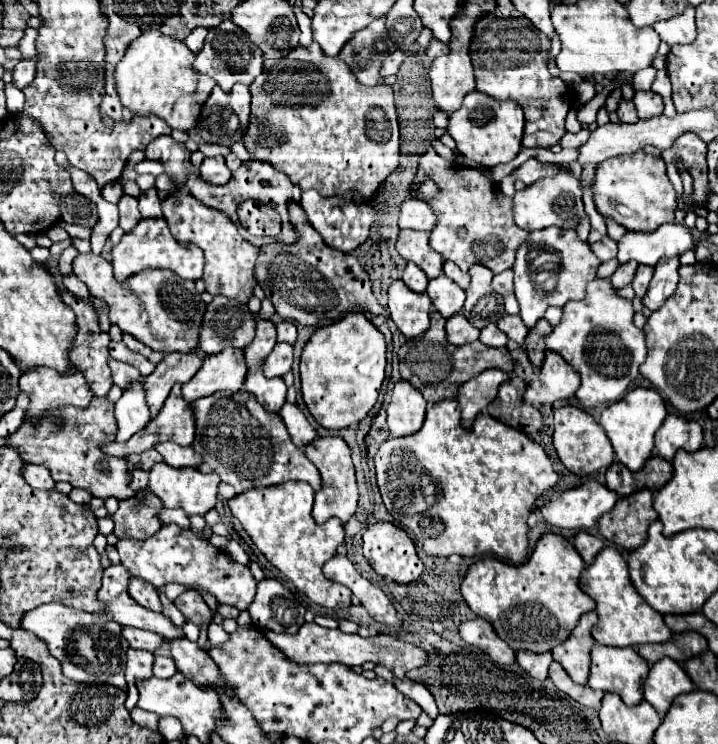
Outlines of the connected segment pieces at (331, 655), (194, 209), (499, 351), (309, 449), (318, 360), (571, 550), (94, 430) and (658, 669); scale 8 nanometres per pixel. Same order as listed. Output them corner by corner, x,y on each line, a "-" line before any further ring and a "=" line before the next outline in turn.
316,622
312,624
302,624
298,634
272,634
272,630
260,630
260,634
264,638
268,638
272,642
272,646
276,646
278,650
282,650
282,654
296,664
314,664
314,662
342,662
346,666
362,666
364,662
374,662
374,664
382,664
386,668
390,668
398,678
404,678
408,670
424,666
426,664
426,652
414,644
402,642
394,636
386,636
386,634
376,634
370,638
362,638
358,634
346,634
342,630
330,630
330,628
322,628
=
176,190
168,194
162,200
162,210
164,210
164,220
168,222
168,228
176,240
194,242
204,250
206,264
204,264
202,282
206,284
206,292
210,292
212,296
222,294
246,304
248,298
252,296
252,288
256,286
254,262
258,258
260,248
244,240
238,234
236,224
226,214
220,214
220,210
212,210
210,206
196,202
196,198
192,198
192,194
188,192
=
432,312
430,322
432,322
430,330
424,336
420,336
416,340
408,340
400,348
400,374
402,374
402,378
412,382
416,388
420,388
422,396
428,402
440,402
440,400
446,400
446,398
454,398
456,390
458,390
458,384
478,376
482,370
500,368
506,374
512,374
514,362
512,362
506,348
490,348
490,346
482,344
480,340
470,342
466,346
452,346
452,344
446,342
442,314
=
338,436
316,438
316,442
310,442
308,446
304,446
304,452
310,458
310,462
320,470
320,476
322,476
322,488
316,492
314,510
312,510
314,520
318,524
322,524
330,516
336,516
342,522
348,522
358,506
358,486
356,486
356,474
354,474
354,466
352,466
350,446
=
348,312
342,320
318,328
300,360
302,396
314,420
326,430
342,430
362,422
374,408
386,370
384,334
364,316
=
544,534
524,564
510,566
496,558
474,562
462,580
462,596
472,612
488,620
512,650
544,654
568,638
582,612
596,608
596,602
580,590
580,574
584,568
580,554
566,538
=
92,398
90,406
60,406
60,410
50,410
40,422
28,422
24,418
20,430
10,436
12,446
18,446
24,462
48,466
54,480
70,482
76,488
86,488
92,496
102,500
114,496
118,500
132,498
136,492
128,486
128,466
124,458
108,456
100,450
100,444
116,438
116,418
114,404
106,398
=
662,658
650,668
644,684
644,698
658,710
660,716
664,716
676,696
692,690
694,682
688,678
686,670
678,662
672,662
672,658

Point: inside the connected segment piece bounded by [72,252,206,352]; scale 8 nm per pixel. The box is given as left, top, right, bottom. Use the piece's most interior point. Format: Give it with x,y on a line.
164,311

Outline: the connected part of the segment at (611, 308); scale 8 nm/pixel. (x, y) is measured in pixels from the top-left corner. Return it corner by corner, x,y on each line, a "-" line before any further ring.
596,278
588,284
584,300
572,300
564,304
564,316
560,324
556,324
552,334
546,338
546,348
560,354
580,374
582,384
576,392
576,398
584,410
604,402
620,400
626,394
628,386
636,380
638,366
646,358
646,346
644,346
644,332
634,326
632,316
634,316
632,300
618,296
614,286
610,284
610,278

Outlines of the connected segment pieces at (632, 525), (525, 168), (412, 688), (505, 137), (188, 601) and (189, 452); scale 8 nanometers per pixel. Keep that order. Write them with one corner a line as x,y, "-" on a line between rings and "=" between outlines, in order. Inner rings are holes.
638,490
618,500
616,506
600,518
598,526
606,540
632,552
646,542
648,526
654,520
658,520
658,514
652,508
652,492
=
528,158
522,166
512,170
512,176
530,186
540,178
546,178
546,176
552,176
552,174
558,174
558,172
560,172
560,166
556,166
556,164
540,162
538,158
=
404,678
404,680
396,680
394,686
396,686
396,688
398,688
405,696
414,700
416,704
420,704
422,710
424,710
430,718
436,718
438,707
436,702
434,702
432,692
430,692
424,684
418,684
418,682
414,682
414,680
=
478,90
466,94
462,108
450,114
448,124
448,134
456,140
458,150
464,156
488,168
516,158
516,154
522,148
522,130
524,130
524,112
520,110
520,106
516,106
516,102
512,100
500,102
=
186,590
182,592
176,600
174,606
184,614
184,618
192,624
196,624
198,628
202,624
210,624
212,622
212,610
208,608
208,604
204,602
204,598
200,594
196,594
194,590
=
160,442
154,446
162,456
164,456
164,462
168,466
174,466
174,468
184,468
184,466
198,466
202,462
202,456
196,454
190,446
178,446
174,442

